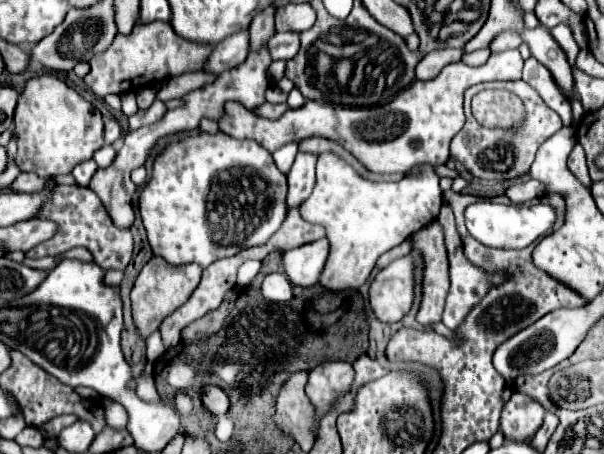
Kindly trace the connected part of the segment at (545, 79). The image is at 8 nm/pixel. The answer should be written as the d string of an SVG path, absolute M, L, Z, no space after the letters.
M528 58L524 64L522 80L526 80L530 86L534 86L538 90L538 94L542 96L542 100L560 114L564 126L570 126L570 122L572 122L570 102L560 92L560 88L556 86L556 82L554 82L552 74L546 70L546 66L542 66L536 58Z

